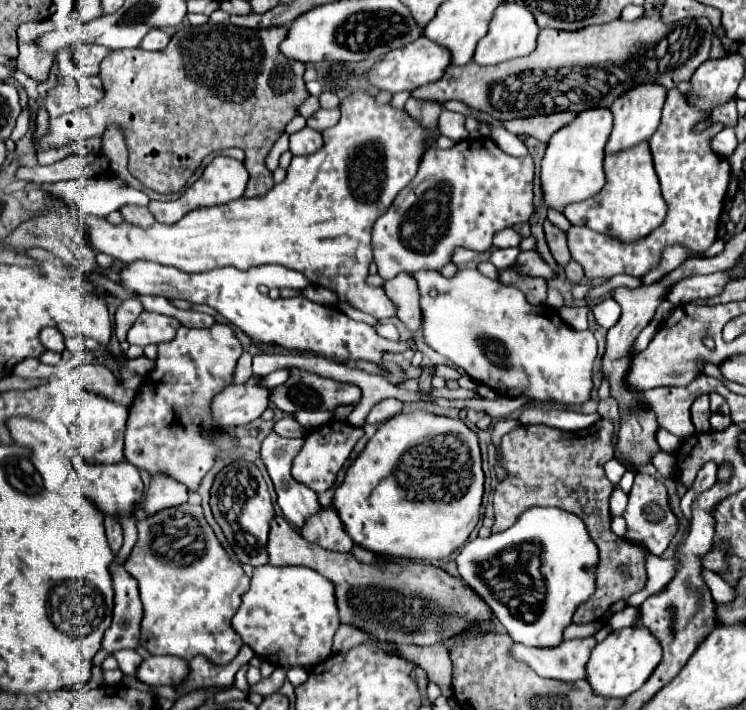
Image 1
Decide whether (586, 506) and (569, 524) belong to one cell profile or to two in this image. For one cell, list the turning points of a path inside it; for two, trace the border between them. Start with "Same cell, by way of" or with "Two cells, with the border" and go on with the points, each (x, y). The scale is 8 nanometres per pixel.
Two cells, with the border (515, 524), (527, 509), (535, 507), (559, 508), (580, 517), (590, 533), (593, 543), (597, 545), (599, 550), (599, 562), (595, 567), (595, 573)

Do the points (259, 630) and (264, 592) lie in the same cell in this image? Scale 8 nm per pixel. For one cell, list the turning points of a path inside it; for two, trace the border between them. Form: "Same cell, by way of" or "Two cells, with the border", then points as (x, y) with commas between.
Same cell, by way of (264, 636), (279, 626)

